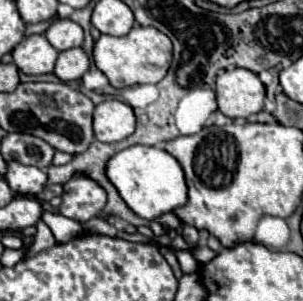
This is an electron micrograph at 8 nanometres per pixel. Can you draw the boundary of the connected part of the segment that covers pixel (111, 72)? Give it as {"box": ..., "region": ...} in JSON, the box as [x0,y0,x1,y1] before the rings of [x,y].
{"box":[94,23,172,89],"region":[[[136,23],[124,37],[100,35],[100,39],[94,43],[94,63],[108,77],[110,85],[116,89],[140,83],[156,85],[170,69],[172,41],[156,27],[142,27]]]}

